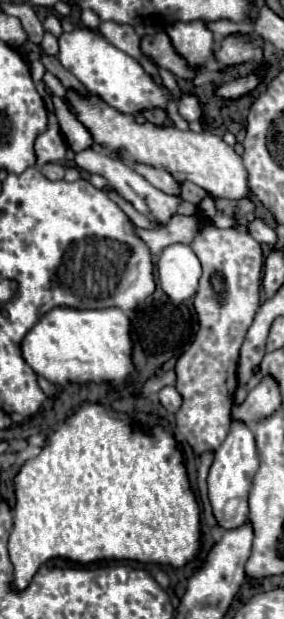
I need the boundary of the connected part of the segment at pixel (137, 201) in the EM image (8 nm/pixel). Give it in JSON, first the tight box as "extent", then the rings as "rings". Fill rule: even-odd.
{"extent":[75,148,179,224],"rings":[[[87,148],[87,150],[81,150],[75,154],[75,164],[83,170],[87,170],[89,174],[99,174],[103,178],[109,180],[109,184],[119,192],[119,196],[123,196],[125,200],[129,200],[135,210],[139,210],[143,216],[147,216],[153,224],[167,224],[171,220],[171,216],[175,214],[177,210],[177,204],[179,204],[179,198],[175,196],[169,196],[161,190],[157,190],[155,186],[151,186],[143,176],[139,176],[131,166],[127,166],[123,160],[117,160],[117,158],[109,158],[107,154],[103,152],[97,152],[93,148]]]}

